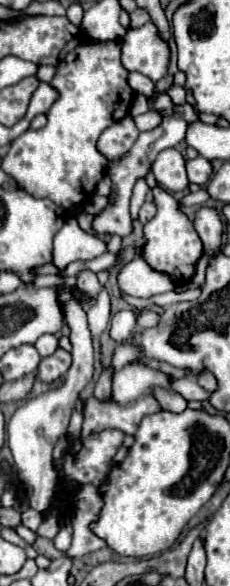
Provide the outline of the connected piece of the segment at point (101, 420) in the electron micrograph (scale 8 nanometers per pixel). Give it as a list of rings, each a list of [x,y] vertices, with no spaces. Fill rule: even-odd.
[[[144,395],[130,405],[118,405],[116,401],[98,401],[96,397],[88,397],[84,403],[84,425],[82,437],[88,437],[92,431],[104,429],[120,429],[128,435],[136,431],[140,419],[144,415],[156,413],[160,405],[152,395]]]

